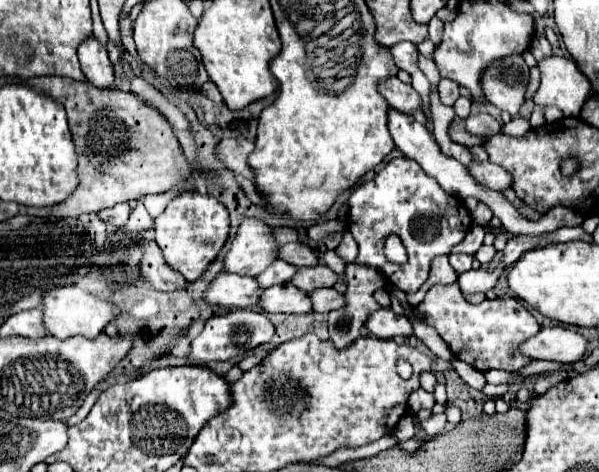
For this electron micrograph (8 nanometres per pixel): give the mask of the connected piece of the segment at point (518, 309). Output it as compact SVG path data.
M435 284L427 290L423 302L419 302L415 310L423 314L425 322L439 332L439 336L449 344L455 358L471 364L481 372L487 372L491 368L515 372L533 362L529 356L523 356L519 352L519 346L535 336L541 326L533 314L513 296L499 296L495 300L483 300L481 304L473 306L463 298L457 284Z

